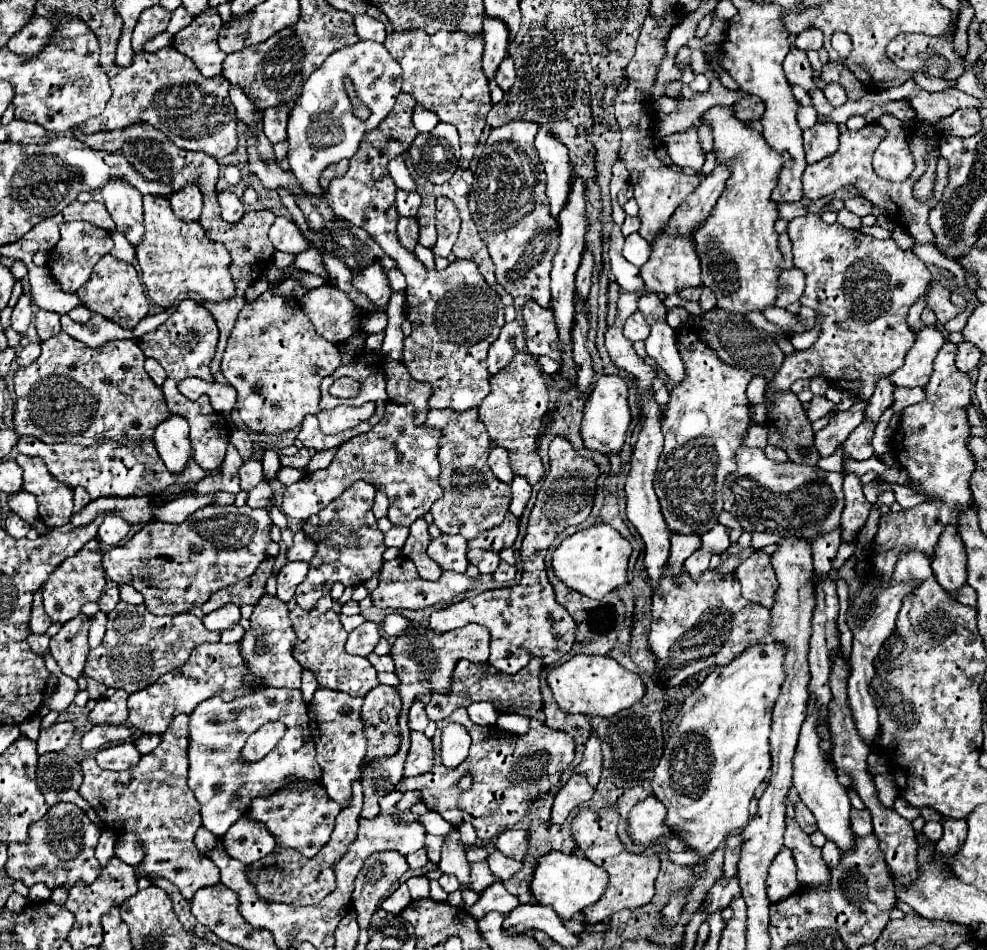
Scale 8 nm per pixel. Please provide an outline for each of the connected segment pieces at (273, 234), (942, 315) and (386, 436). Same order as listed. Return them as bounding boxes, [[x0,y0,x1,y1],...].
[[270,216,310,254],[926,282,962,324],[282,402,442,526]]

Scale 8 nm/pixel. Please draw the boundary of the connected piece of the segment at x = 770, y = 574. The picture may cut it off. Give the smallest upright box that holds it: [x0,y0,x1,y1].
[736,550,778,608]

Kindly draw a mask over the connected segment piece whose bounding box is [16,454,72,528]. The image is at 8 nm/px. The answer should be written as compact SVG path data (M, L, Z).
M18 454L18 466L24 470L24 490L38 498L38 512L48 528L64 526L72 516L72 490L60 484L42 460Z

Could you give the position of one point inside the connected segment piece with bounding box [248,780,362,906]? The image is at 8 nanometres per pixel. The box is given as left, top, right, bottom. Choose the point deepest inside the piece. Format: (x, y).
(286, 876)

